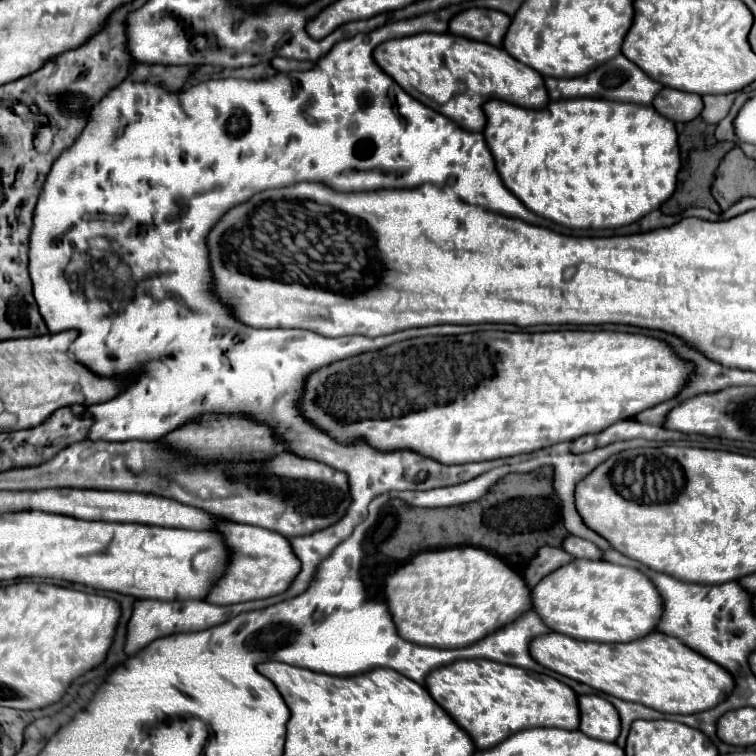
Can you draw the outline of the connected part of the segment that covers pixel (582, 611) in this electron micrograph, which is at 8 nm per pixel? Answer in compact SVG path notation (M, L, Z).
M574 559L546 575L530 589L532 609L550 631L584 641L626 643L656 629L662 615L662 599L652 581L632 567L602 559Z

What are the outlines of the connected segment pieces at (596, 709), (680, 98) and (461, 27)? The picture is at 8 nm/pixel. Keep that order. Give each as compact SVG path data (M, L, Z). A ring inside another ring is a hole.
M578 695L580 731L602 741L616 741L620 735L620 717L610 701L600 695Z
M664 87L660 95L656 95L656 99L652 101L652 107L666 119L672 119L676 123L686 123L698 117L704 105L702 105L702 97L696 93Z
M470 7L450 19L448 31L460 37L468 37L500 47L508 25L510 25L510 17L500 11Z

